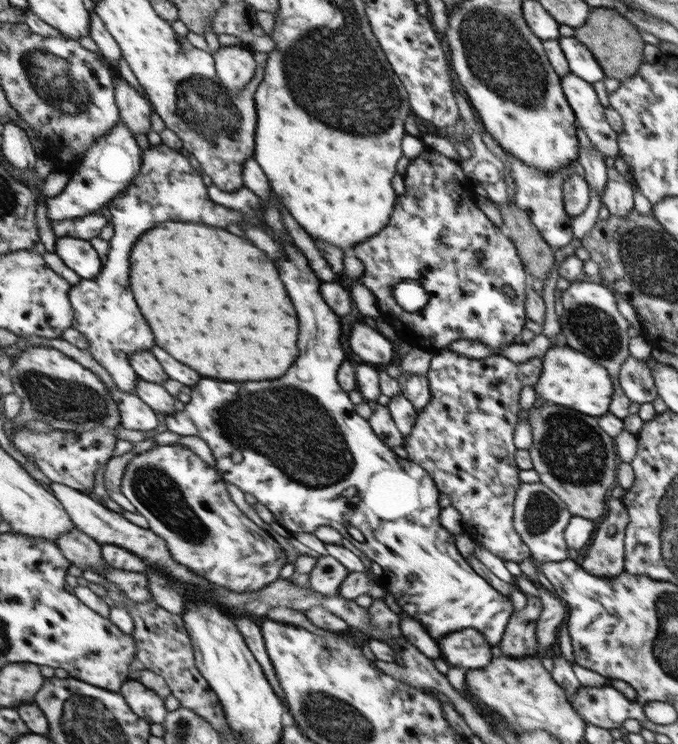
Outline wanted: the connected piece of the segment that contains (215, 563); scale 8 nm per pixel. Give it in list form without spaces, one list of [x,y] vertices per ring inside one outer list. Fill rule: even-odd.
[[[177,442],[157,445],[136,455],[122,480],[122,491],[136,506],[137,512],[149,520],[151,530],[168,542],[171,553],[180,564],[234,592],[260,592],[280,576],[280,570],[286,564],[286,552],[266,530],[238,508],[226,483],[216,467],[212,468],[202,456]]]

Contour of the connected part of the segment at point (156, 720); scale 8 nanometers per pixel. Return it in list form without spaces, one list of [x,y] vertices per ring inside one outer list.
[[[128,679],[121,693],[127,698],[130,706],[142,718],[150,720],[152,724],[164,724],[169,712],[166,708],[165,697],[152,688],[148,688],[139,679]]]

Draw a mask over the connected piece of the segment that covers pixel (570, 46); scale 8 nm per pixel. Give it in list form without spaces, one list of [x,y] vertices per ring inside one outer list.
[[[560,37],[557,42],[561,46],[571,74],[588,81],[590,84],[604,78],[604,70],[598,65],[596,58],[590,53],[589,48],[581,44],[577,38]]]

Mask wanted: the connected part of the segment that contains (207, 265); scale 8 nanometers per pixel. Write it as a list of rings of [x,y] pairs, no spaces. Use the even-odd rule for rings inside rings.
[[[170,222],[160,224],[154,228],[154,232],[142,236],[138,242],[138,248],[134,248],[134,292],[138,292],[138,302],[142,304],[142,312],[146,312],[146,318],[150,320],[150,326],[154,328],[154,334],[158,336],[158,344],[166,348],[170,354],[174,354],[180,362],[192,366],[200,374],[208,378],[220,378],[220,380],[270,380],[282,376],[296,360],[298,356],[298,316],[296,308],[286,292],[284,282],[280,280],[280,274],[276,266],[266,258],[266,254],[254,246],[250,240],[242,240],[240,236],[218,230],[206,224],[186,224],[186,222]]]

